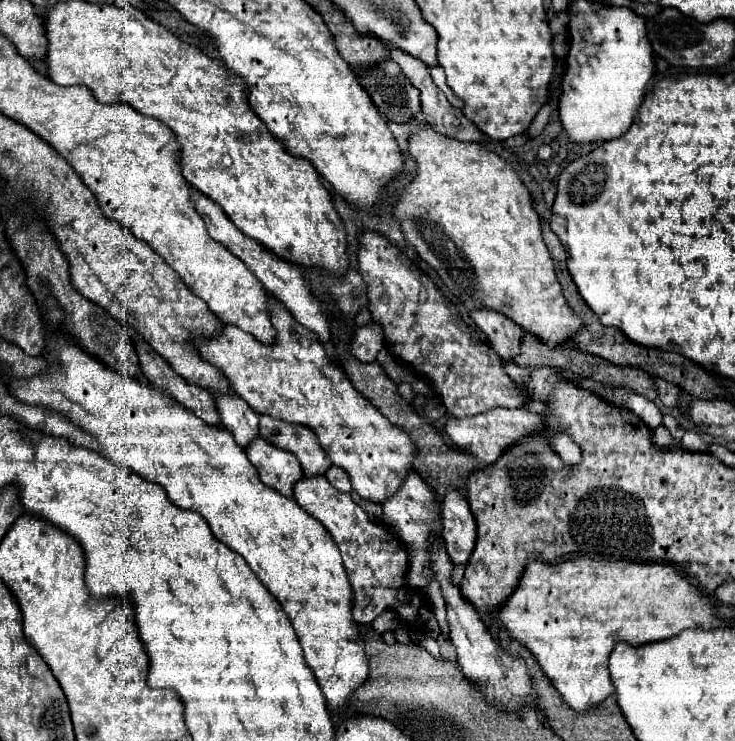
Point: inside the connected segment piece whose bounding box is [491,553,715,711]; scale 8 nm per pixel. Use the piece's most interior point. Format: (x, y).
(569, 615)

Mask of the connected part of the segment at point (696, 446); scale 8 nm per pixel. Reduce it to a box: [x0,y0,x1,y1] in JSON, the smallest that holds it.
[681,431,707,451]

